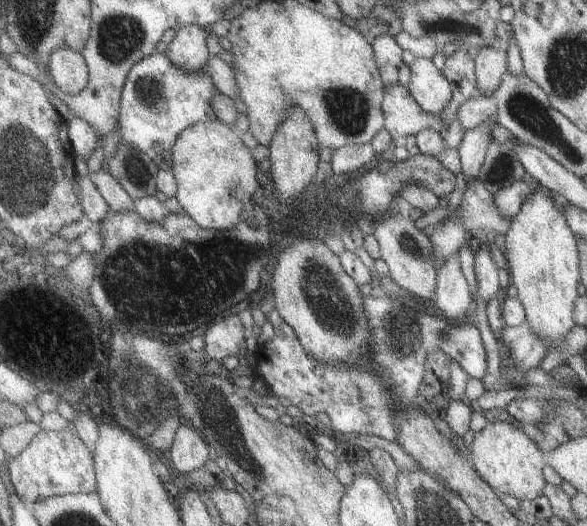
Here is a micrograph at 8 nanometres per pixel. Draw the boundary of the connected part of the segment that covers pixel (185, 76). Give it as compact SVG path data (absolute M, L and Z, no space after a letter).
M156 51L134 66L130 72L123 91L121 121L118 130L121 132L124 142L150 155L155 162L159 163L161 169L172 171L174 146L177 145L182 132L198 122L219 119L213 103L213 99L217 97L219 91L213 77L205 69L204 72L185 70L183 67L177 66L166 52Z

